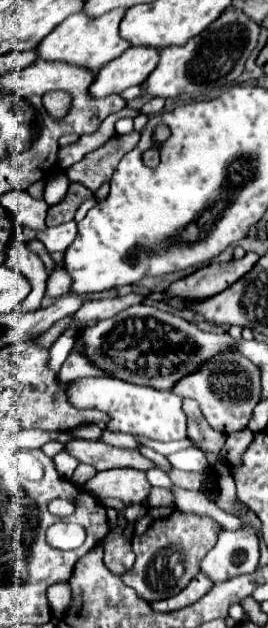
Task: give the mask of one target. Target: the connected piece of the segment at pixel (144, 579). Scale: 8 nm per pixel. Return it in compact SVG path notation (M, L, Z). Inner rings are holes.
M150 507L148 513L136 521L132 535L136 563L122 575L122 581L148 603L178 595L196 577L200 561L216 543L218 529L220 525L210 517L186 515L172 507Z

